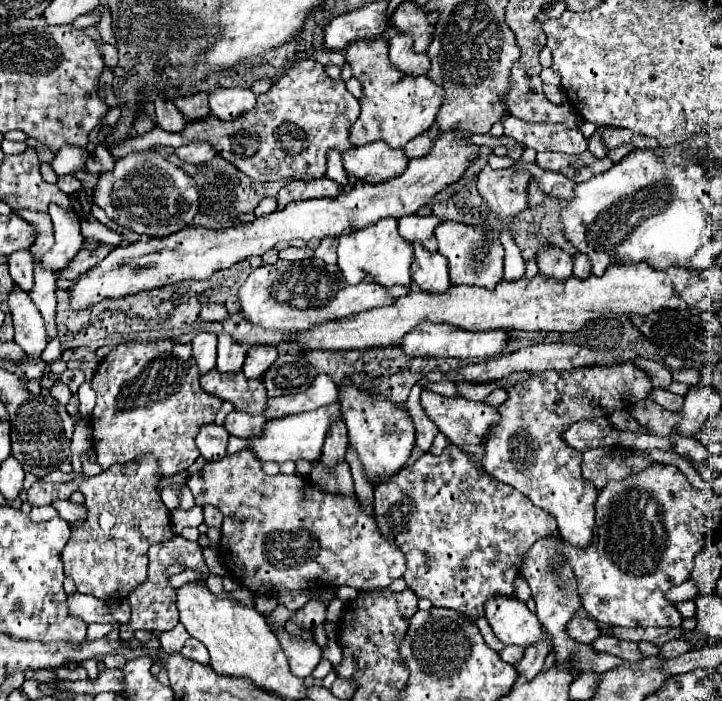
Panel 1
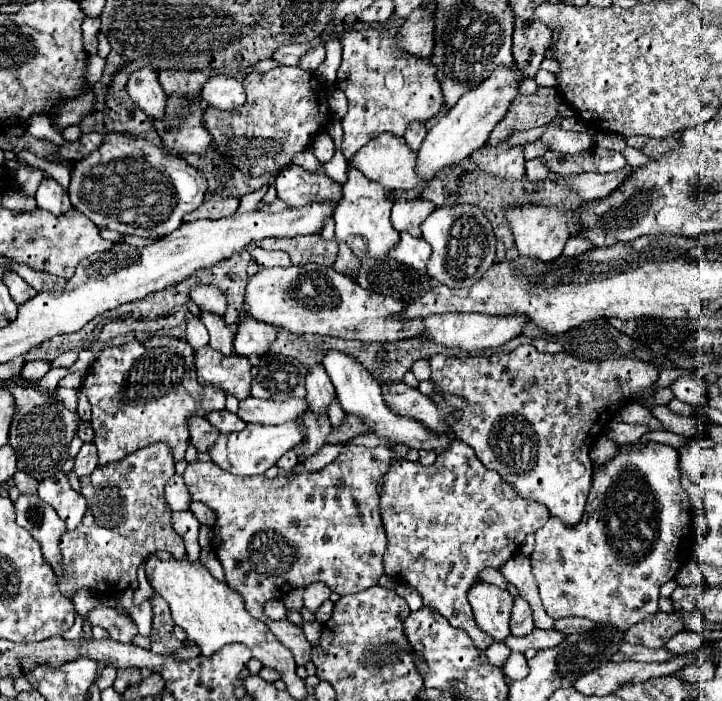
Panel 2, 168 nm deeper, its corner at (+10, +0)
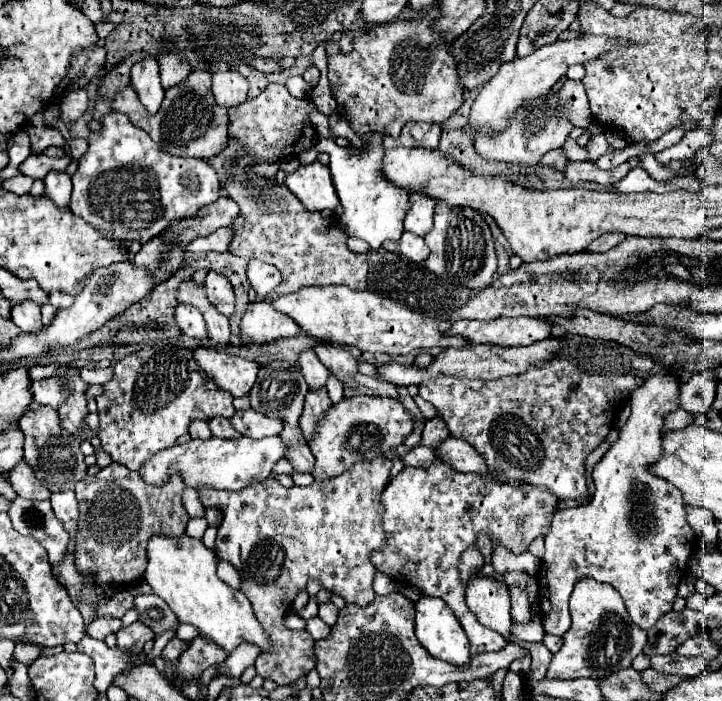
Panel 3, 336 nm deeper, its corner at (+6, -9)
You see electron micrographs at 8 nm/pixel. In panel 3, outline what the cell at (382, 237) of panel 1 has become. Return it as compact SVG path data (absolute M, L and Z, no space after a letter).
M373 133L369 141L365 141L361 147L339 147L333 138L318 137L315 145L318 152L329 155L329 169L333 177L335 191L341 199L341 205L345 207L345 213L339 217L341 229L349 237L365 239L371 249L379 249L385 239L397 241L403 233L403 217L409 211L409 191L403 191L401 187L395 187L385 175L383 175L383 133Z

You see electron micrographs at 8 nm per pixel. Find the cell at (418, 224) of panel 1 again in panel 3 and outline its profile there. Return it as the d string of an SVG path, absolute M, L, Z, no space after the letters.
M411 193L411 209L405 215L405 231L411 231L415 235L425 235L433 227L433 209L435 201L429 195L423 193Z

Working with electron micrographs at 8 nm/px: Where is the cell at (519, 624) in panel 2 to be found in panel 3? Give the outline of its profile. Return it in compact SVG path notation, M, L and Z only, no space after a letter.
M511 585L509 587L511 593L511 615L517 623L529 623L531 621L531 613L529 613L529 599L527 599L527 591L523 587Z

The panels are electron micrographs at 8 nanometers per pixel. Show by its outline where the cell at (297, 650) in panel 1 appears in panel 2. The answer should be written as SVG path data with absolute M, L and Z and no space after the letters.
M347 444L343 452L321 472L301 472L289 476L277 476L273 480L265 476L235 476L225 472L213 462L193 462L187 466L183 478L189 488L191 500L203 502L217 514L213 526L211 550L217 554L225 568L225 580L231 590L243 596L247 612L265 622L275 638L291 650L295 664L305 666L311 661L312 645L307 642L302 628L293 626L287 619L272 621L265 616L263 604L277 598L283 588L305 588L313 582L327 584L339 596L353 594L357 590L371 588L383 576L383 552L385 530L379 516L377 480L391 462L391 450L387 446L355 446Z

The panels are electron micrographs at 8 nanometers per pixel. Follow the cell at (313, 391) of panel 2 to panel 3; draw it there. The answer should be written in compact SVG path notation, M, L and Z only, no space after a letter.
M307 349L303 351L299 357L297 357L297 363L301 365L301 373L309 385L309 389L319 389L325 385L327 377L329 377L329 371L327 367L317 359L315 351L313 349Z

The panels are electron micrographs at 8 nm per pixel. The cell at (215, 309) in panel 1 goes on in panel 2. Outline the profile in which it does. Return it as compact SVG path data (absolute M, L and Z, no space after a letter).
M197 286L197 288L193 288L191 290L191 300L201 310L207 310L207 312L217 314L217 316L223 316L225 308L227 308L225 296L217 288L213 288L213 286Z

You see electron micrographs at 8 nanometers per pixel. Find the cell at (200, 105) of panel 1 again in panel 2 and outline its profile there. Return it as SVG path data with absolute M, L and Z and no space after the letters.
M163 70L159 74L159 82L165 90L165 94L177 94L177 96L191 96L199 98L201 88L209 80L207 72L193 72L193 74L181 74L181 70Z

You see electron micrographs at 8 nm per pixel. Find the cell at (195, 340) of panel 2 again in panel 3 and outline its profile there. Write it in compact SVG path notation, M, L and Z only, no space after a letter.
M177 305L175 307L175 323L181 329L183 335L195 337L195 339L205 339L207 337L207 329L205 329L205 319L201 315L201 311L197 311L191 305Z

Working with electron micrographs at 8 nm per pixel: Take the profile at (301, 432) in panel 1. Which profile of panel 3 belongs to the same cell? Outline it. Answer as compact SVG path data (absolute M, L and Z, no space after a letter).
M211 437L211 439L191 439L185 445L175 445L169 449L159 451L157 455L153 455L151 459L147 459L141 469L139 475L145 483L161 487L169 481L171 475L179 475L185 483L185 487L211 487L211 489L223 489L223 491L239 491L245 489L253 483L265 481L271 471L273 465L283 457L285 453L285 443L281 441L281 437L265 437L265 439L251 439L251 437L241 437L241 439L219 439L219 437Z

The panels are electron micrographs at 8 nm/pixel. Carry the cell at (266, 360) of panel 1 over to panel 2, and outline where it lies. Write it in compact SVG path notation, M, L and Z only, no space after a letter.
M245 318L239 322L237 336L235 336L235 354L249 358L249 356L263 356L269 350L269 344L277 338L277 328L265 322L257 322L253 318Z

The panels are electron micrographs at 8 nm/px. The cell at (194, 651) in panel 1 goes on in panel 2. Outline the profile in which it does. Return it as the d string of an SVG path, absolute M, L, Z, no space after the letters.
M151 598L153 604L153 632L151 632L151 650L157 652L175 652L179 648L183 648L185 644L179 642L177 638L173 638L171 628L173 628L173 620L171 616L161 616L163 610L159 608L167 608L167 604L163 602L163 598Z

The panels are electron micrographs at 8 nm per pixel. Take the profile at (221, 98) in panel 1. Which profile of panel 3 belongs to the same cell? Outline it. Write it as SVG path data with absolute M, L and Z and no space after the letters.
M233 69L213 73L213 95L219 105L227 109L237 107L247 99L247 93L249 93L249 83L241 73Z

